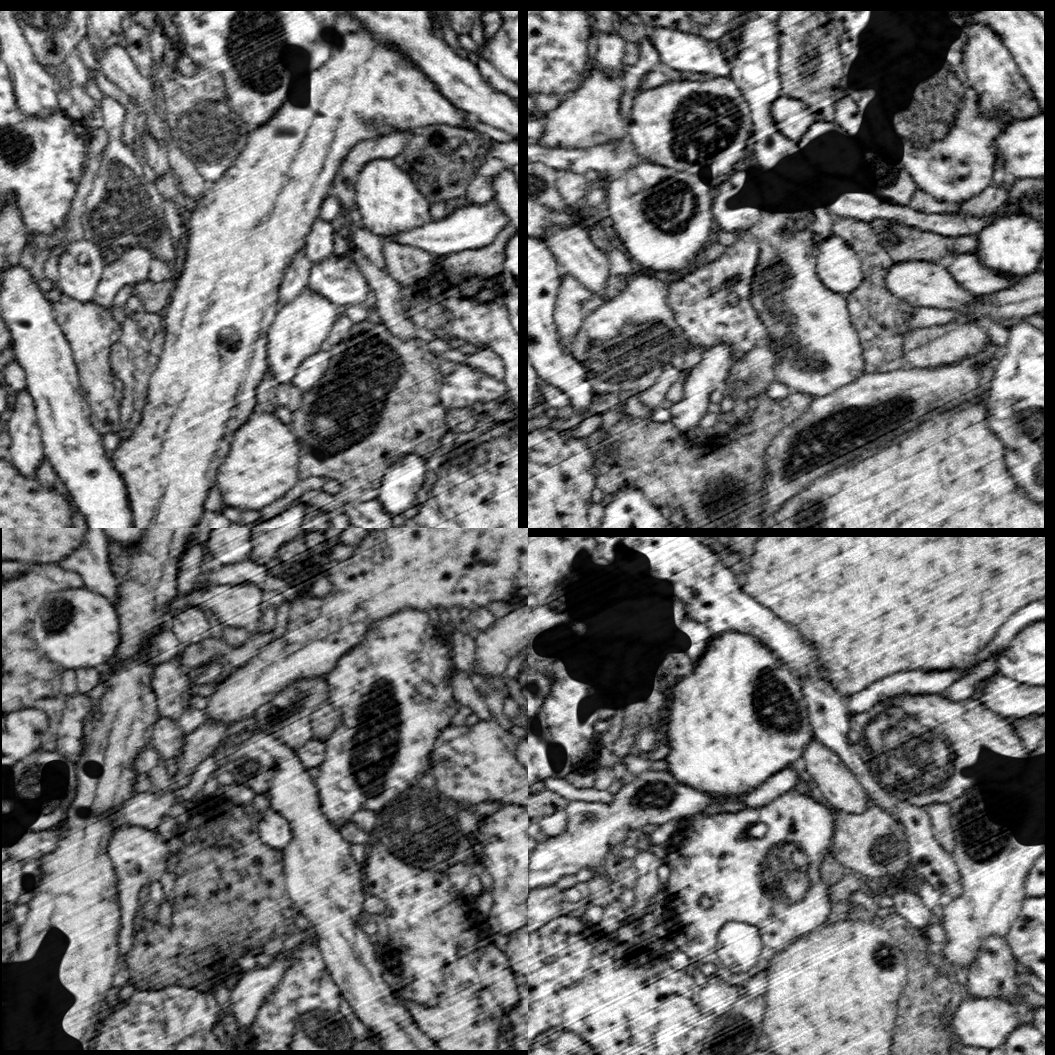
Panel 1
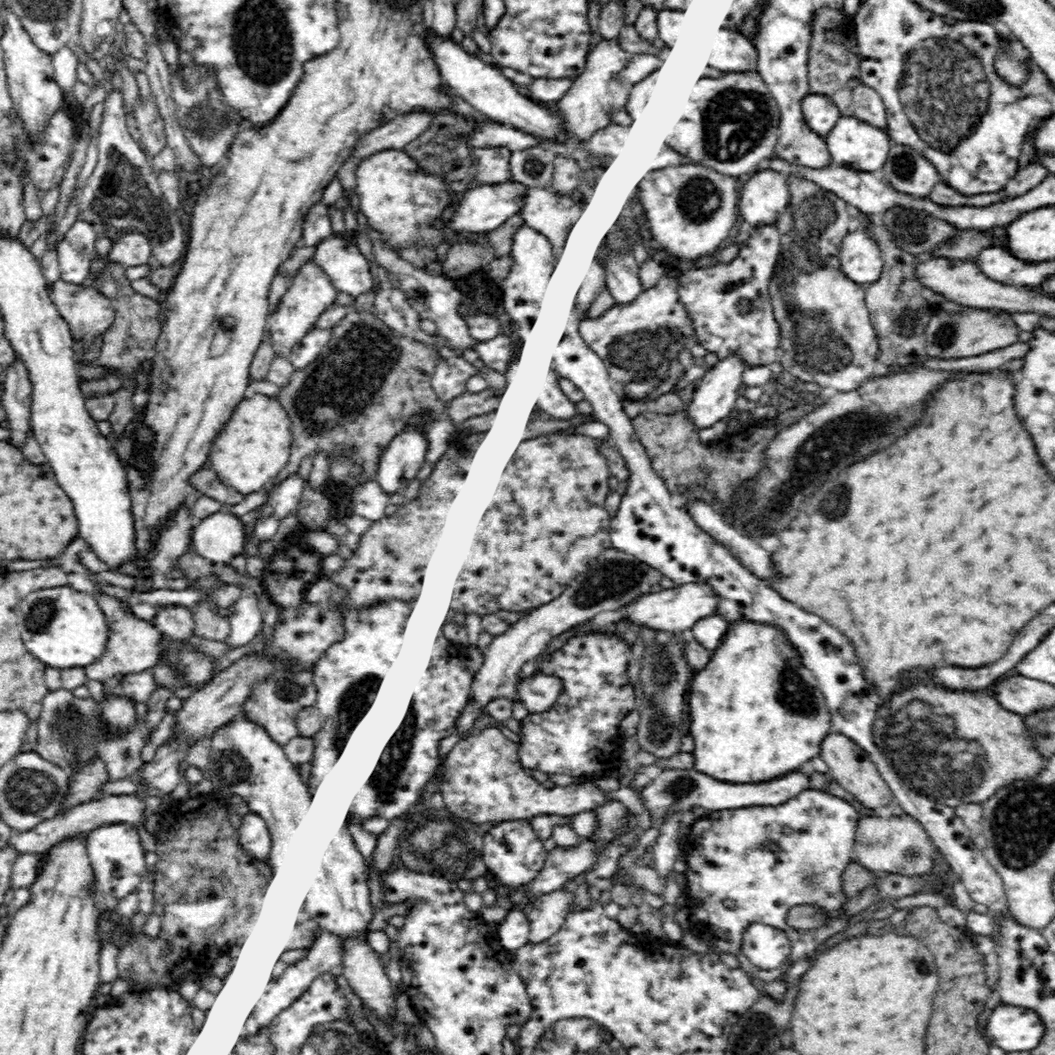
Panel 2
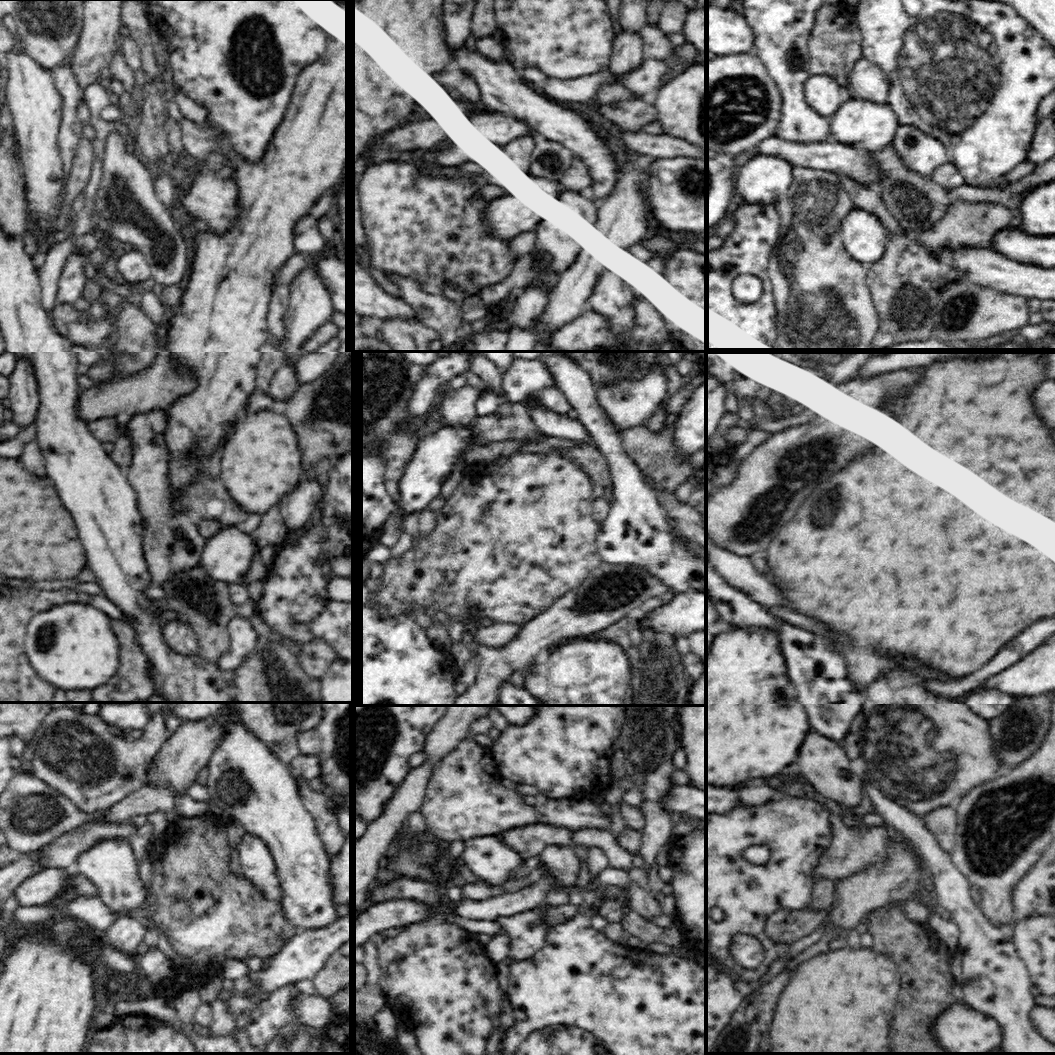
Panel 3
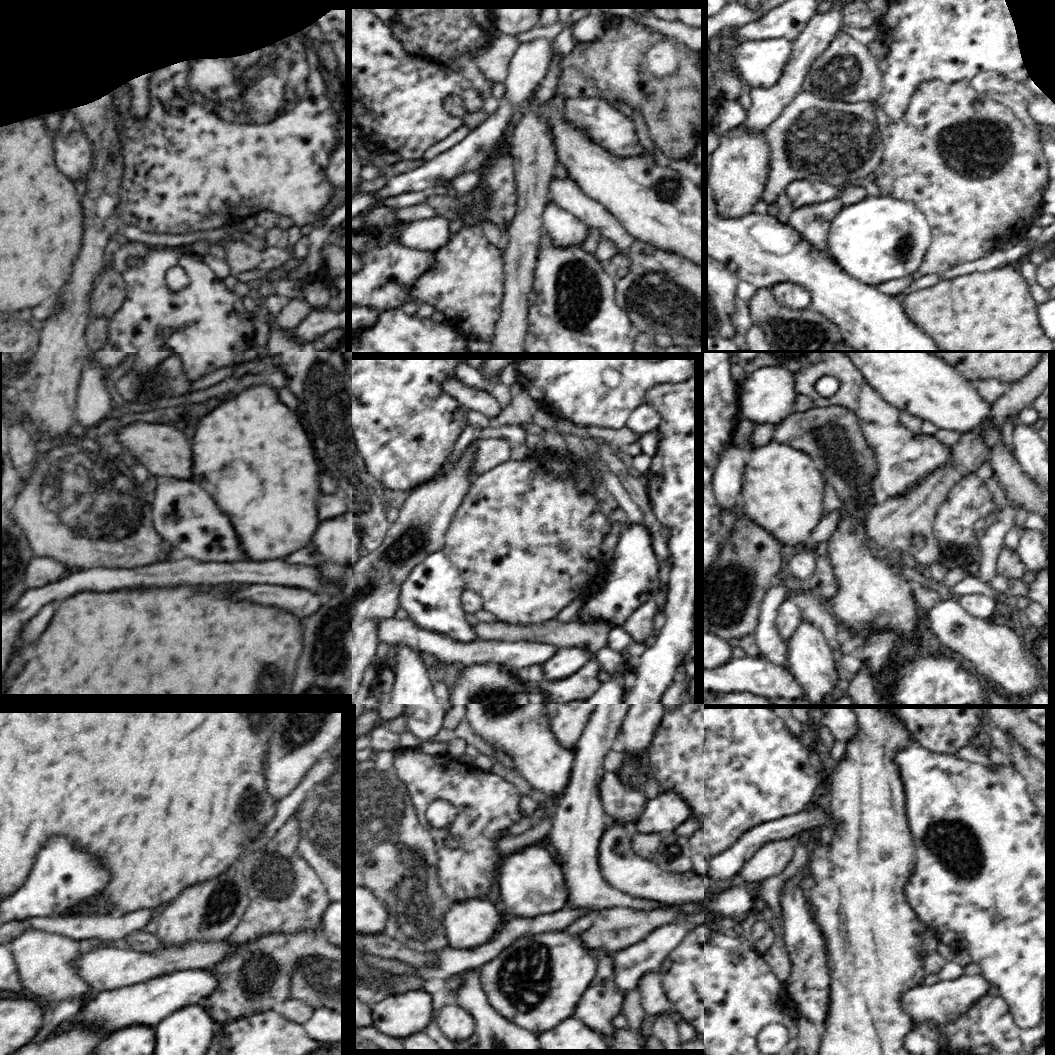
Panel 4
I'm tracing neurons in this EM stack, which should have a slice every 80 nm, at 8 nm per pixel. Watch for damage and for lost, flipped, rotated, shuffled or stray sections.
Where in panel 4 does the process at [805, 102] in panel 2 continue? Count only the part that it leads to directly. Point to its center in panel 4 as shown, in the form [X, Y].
[456, 1025]

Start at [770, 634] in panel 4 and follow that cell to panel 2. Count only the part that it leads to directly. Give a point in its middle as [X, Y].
[310, 348]

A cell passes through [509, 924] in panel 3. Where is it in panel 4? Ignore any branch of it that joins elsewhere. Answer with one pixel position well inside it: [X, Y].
[340, 171]

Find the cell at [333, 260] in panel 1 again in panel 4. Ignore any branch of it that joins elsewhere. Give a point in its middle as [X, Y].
[755, 675]

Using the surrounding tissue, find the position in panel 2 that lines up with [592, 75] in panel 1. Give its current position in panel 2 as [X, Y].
[590, 58]

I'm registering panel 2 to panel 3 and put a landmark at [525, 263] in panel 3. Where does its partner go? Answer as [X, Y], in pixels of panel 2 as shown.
[519, 250]

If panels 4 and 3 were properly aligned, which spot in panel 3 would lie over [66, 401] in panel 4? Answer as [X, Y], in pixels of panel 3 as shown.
[886, 847]

